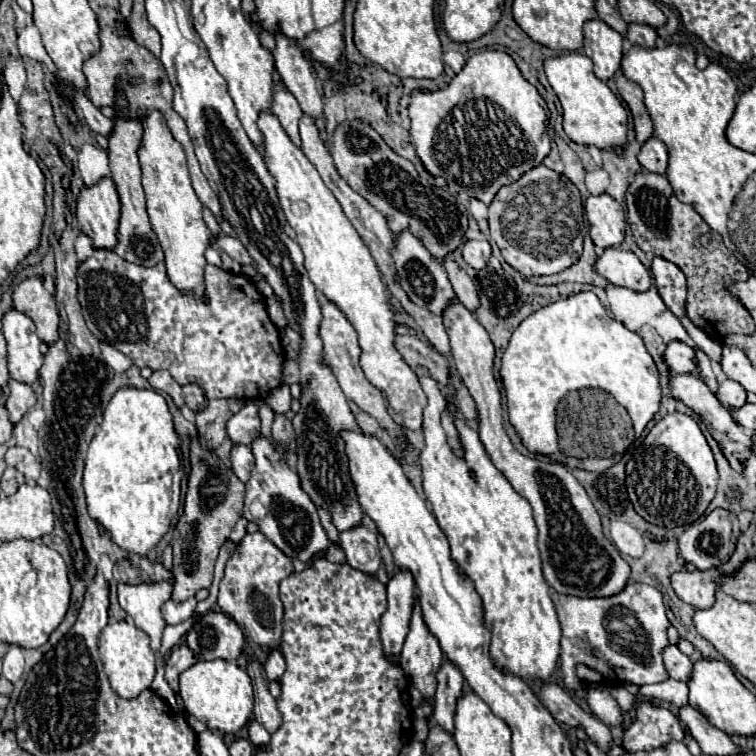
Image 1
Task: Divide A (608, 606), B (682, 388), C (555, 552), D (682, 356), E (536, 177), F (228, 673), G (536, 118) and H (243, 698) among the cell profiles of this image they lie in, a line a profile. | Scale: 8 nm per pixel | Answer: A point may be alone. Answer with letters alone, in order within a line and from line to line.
A
B
C
D
E
F H
G

